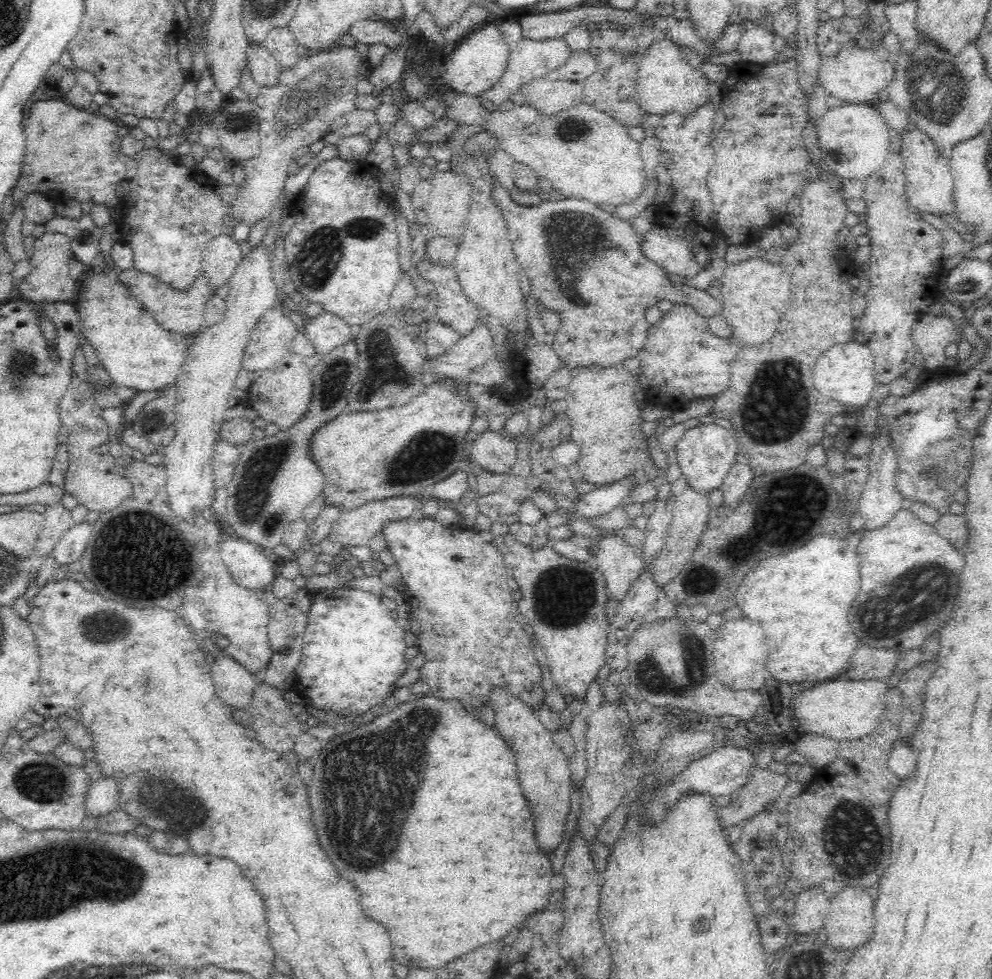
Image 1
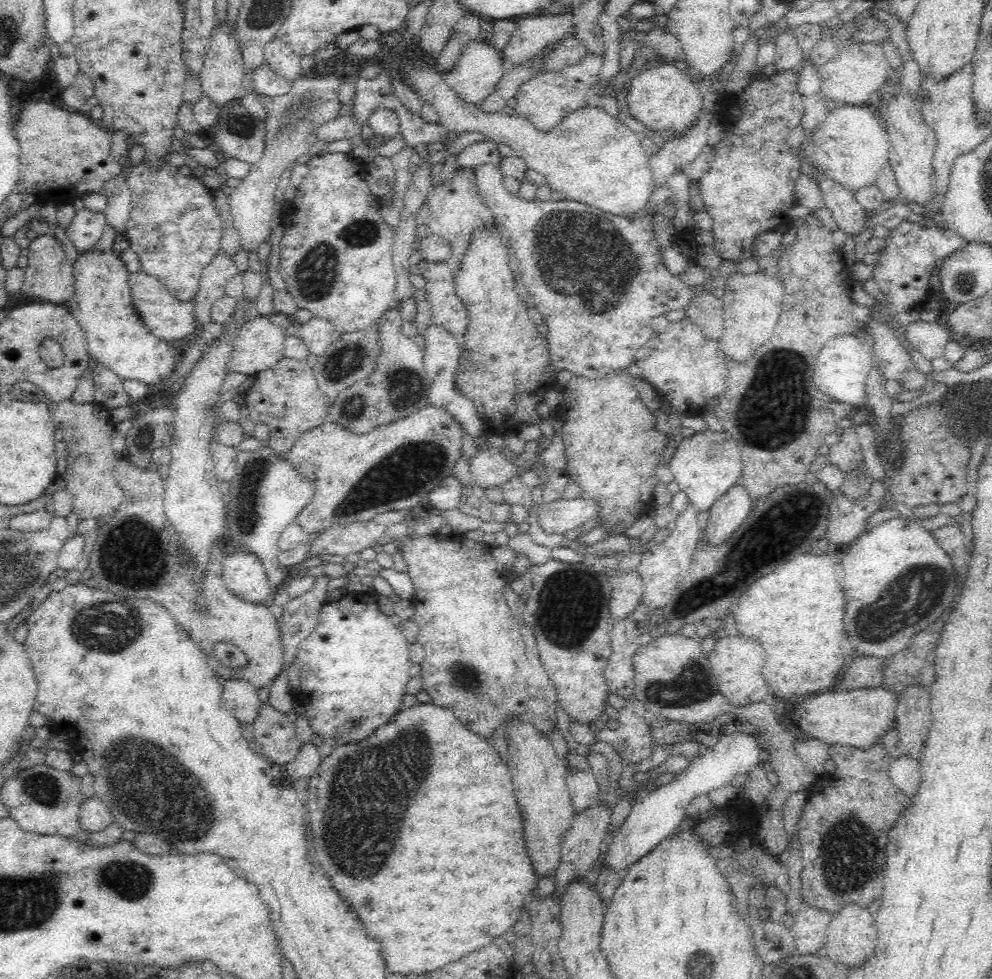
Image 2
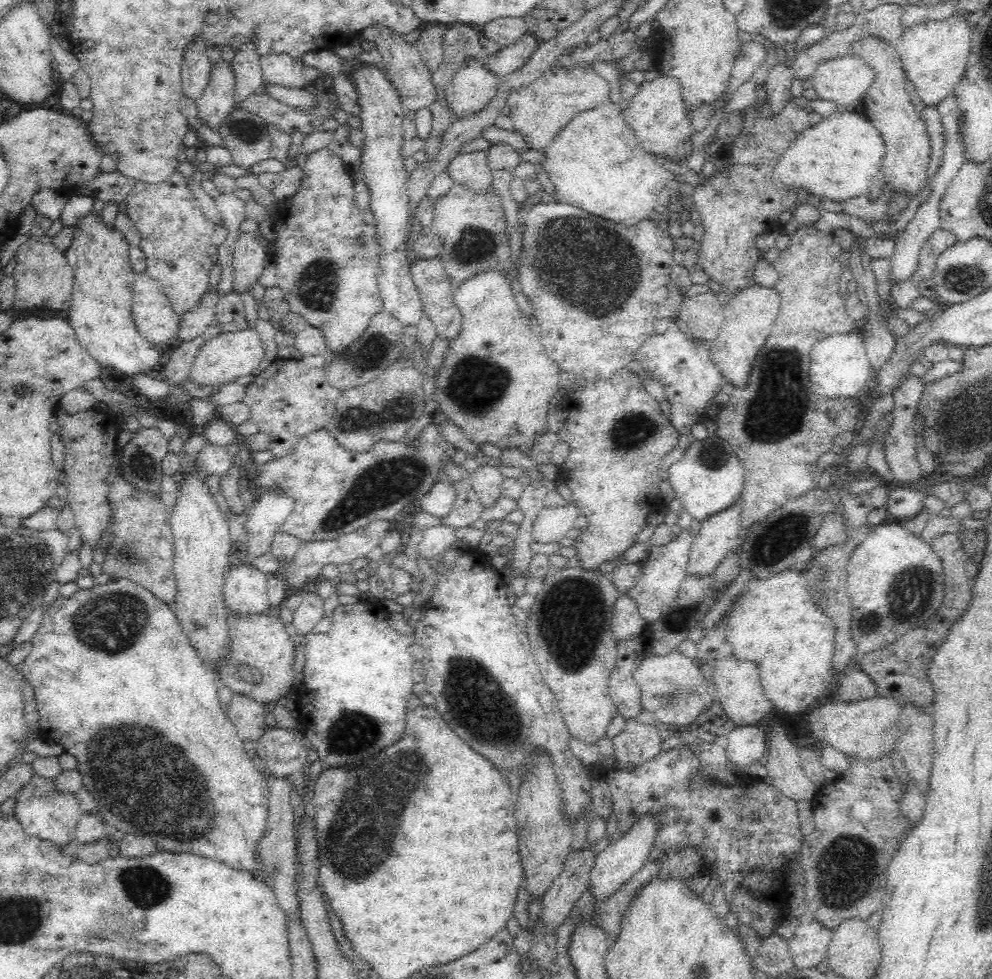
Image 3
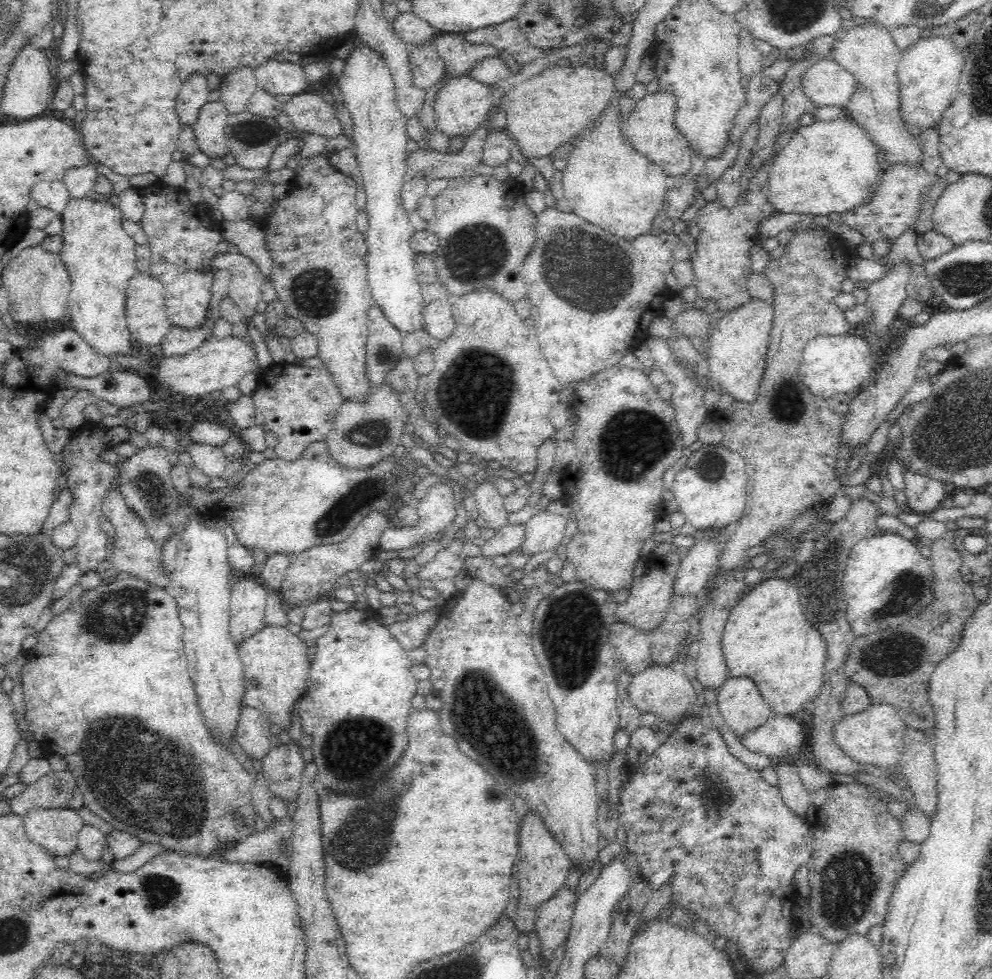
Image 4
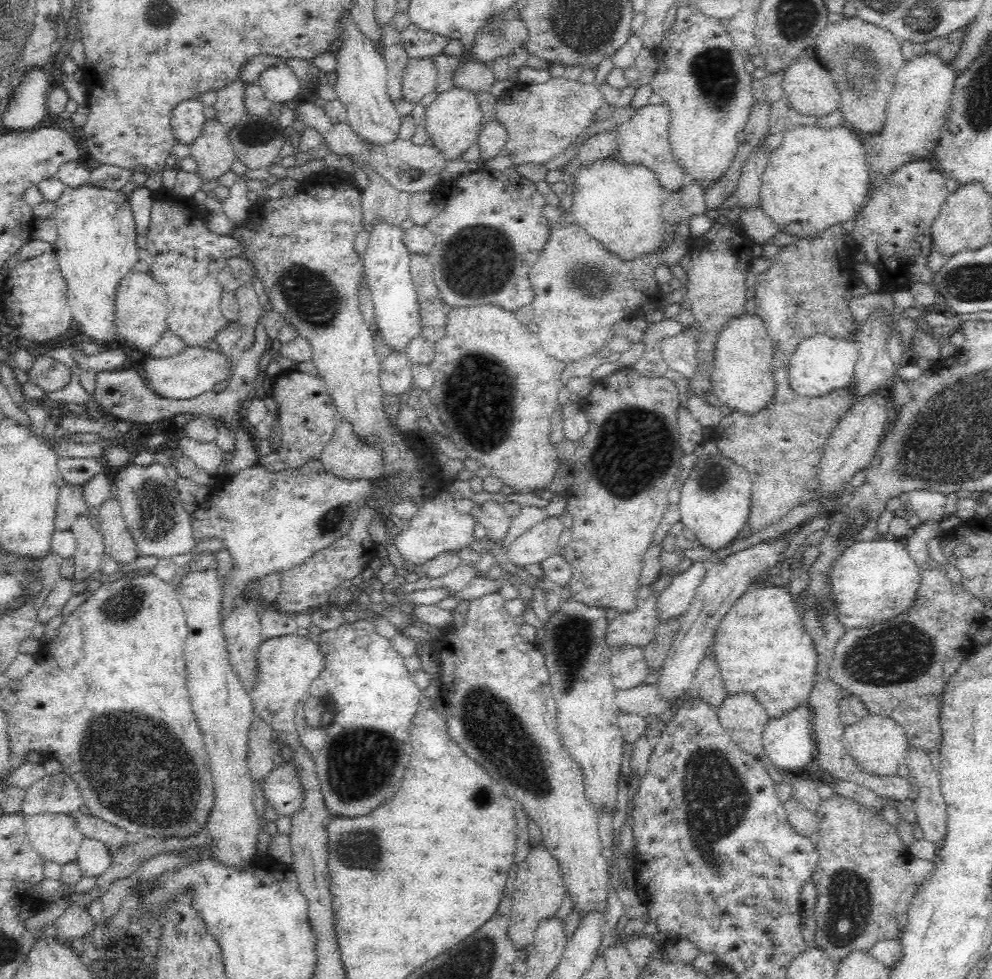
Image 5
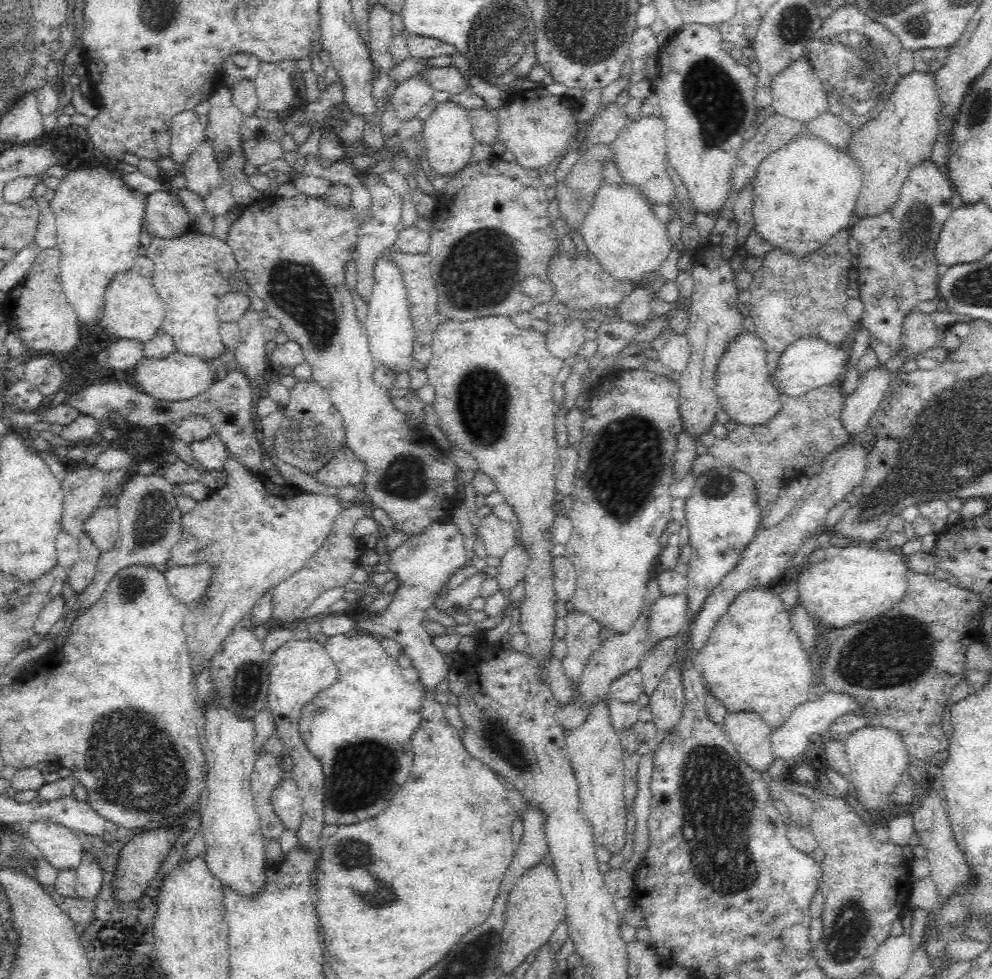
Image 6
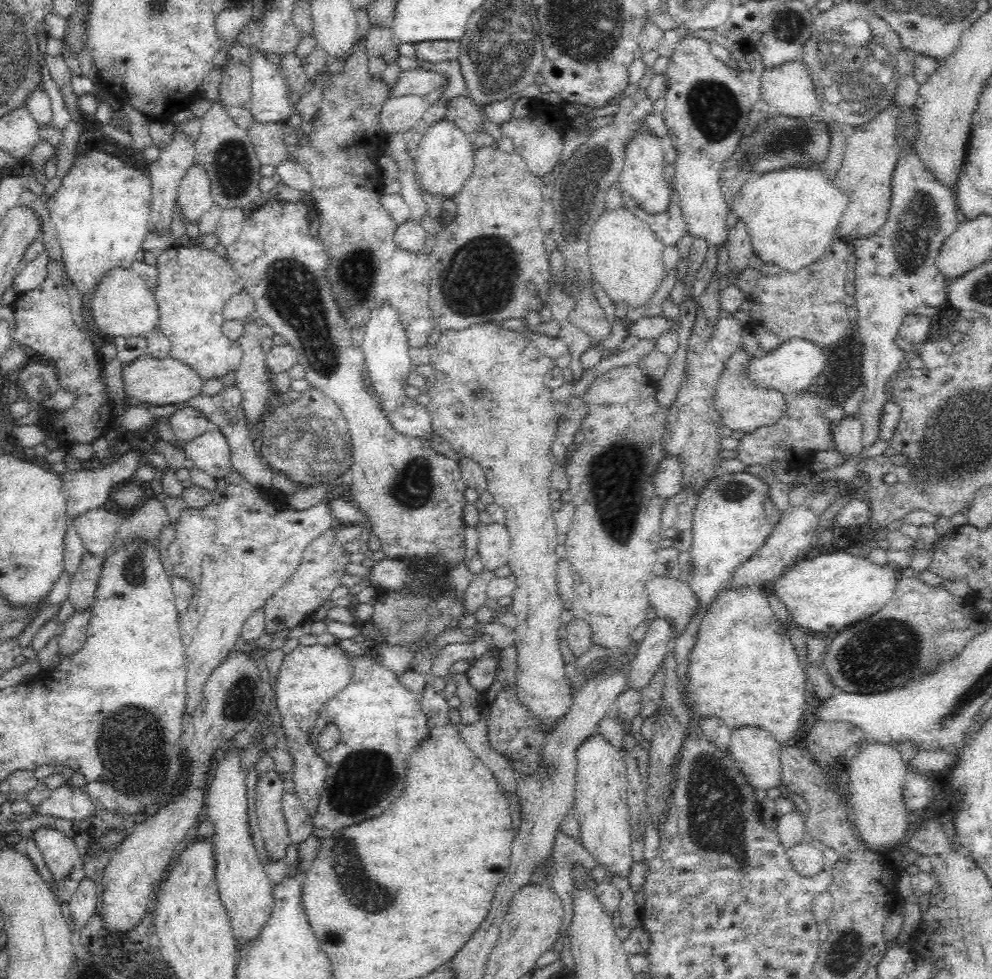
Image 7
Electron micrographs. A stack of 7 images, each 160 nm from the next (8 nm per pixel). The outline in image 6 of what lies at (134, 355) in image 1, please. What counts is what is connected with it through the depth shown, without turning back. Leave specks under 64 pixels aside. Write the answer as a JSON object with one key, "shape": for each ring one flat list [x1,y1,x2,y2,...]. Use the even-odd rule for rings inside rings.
{"shape":[[89,166,70,171,61,179,55,191,50,209,56,217,57,248,60,252,59,278,66,295,66,300,76,313,82,324,100,324,104,312,104,295,112,282,112,278,120,272,134,269,135,258,139,255,141,246,141,231,145,220,146,193,130,189,122,181,122,176,114,175,112,171,102,166]]}

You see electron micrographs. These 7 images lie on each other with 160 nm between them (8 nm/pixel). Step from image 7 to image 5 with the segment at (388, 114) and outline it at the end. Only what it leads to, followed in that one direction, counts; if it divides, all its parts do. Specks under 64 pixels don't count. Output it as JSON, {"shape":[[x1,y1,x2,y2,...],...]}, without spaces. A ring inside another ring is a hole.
{"shape":[[432,56,408,58,402,81,403,97,410,102,420,102,426,94,435,90,438,77]]}

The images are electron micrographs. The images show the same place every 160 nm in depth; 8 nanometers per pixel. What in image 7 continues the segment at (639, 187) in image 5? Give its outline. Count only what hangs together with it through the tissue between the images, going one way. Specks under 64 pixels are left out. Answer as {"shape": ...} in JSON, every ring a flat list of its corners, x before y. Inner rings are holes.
{"shape":[[631,206,606,209,592,228,589,237,589,264,594,278,612,302,627,302,632,308,642,306,663,282,664,243,650,226,634,215]]}

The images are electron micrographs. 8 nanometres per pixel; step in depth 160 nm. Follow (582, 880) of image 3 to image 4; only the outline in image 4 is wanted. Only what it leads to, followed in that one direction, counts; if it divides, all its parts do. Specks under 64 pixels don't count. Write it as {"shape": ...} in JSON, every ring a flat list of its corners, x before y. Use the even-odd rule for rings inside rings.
{"shape":[[562,884,552,898,538,906,535,931,541,942,541,954,546,959,551,959,560,942,569,936,577,898,575,888]]}

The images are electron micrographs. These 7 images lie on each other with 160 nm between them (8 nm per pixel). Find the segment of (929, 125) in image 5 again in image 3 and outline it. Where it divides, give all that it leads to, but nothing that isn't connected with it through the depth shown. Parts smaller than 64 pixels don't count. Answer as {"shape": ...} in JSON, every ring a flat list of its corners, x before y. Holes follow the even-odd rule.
{"shape":[[954,10,946,20,930,18,908,26,902,36,890,43,899,52,905,74,914,84,924,104,937,106,961,81,969,59,972,35,965,14]]}

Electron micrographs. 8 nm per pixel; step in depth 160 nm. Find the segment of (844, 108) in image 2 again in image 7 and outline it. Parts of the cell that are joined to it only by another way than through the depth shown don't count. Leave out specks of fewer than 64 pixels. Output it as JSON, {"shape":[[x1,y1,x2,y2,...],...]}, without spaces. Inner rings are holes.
{"shape":[[794,166,794,168,764,172,746,180,738,193,738,198,731,206,731,211,738,215,742,223,746,223,753,251,764,263,772,263,790,273,796,273,822,256,824,248,829,246,828,242,836,237,836,230,848,207,848,201,850,196,847,192,841,190,841,186,836,188,832,182,828,182,822,168,806,170,806,168]]}

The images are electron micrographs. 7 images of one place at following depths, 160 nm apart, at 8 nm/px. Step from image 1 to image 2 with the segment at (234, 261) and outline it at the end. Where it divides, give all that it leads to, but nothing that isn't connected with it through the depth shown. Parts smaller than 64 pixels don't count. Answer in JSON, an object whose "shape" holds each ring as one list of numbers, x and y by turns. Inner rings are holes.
{"shape":[[224,250,214,256,213,260,203,269,199,289,193,298,195,300,195,317,198,323,210,322,210,310,218,298,224,296,226,282,240,274,238,265,232,256]]}

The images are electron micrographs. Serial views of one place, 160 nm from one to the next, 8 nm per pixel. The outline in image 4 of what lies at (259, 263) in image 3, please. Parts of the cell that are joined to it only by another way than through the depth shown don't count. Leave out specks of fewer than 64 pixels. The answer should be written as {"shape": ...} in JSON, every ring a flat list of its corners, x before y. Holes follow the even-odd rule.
{"shape":[[236,252,236,254,215,254,209,262,214,268,228,269,230,271,231,280,228,286,228,296,240,307,244,317,252,316,258,308,258,303,261,301,260,288,263,287,265,280,262,271,258,269,258,265,240,252]]}

